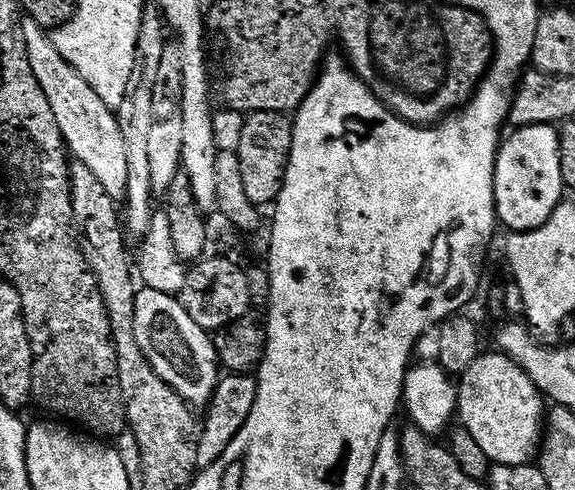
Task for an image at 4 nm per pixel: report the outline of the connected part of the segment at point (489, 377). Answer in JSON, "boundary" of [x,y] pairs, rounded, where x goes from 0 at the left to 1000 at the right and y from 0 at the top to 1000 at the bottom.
{"boundary":[[[840,718],[831,733],[800,765],[797,790],[797,841],[800,865],[814,882],[835,914],[852,933],[854,945],[870,951],[920,951],[930,941],[946,892],[946,808],[925,784],[925,776],[901,749],[883,724],[871,718]]]}

